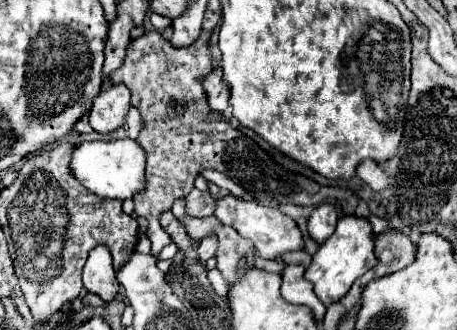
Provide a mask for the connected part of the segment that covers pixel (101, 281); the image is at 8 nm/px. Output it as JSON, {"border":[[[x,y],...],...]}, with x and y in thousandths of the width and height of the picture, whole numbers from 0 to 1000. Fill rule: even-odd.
{"border":[[[214,742],[197,761],[179,845],[184,845],[184,870],[197,888],[219,894],[228,912],[245,912],[254,900],[263,858],[254,852],[245,773],[232,755],[232,742]]]}

